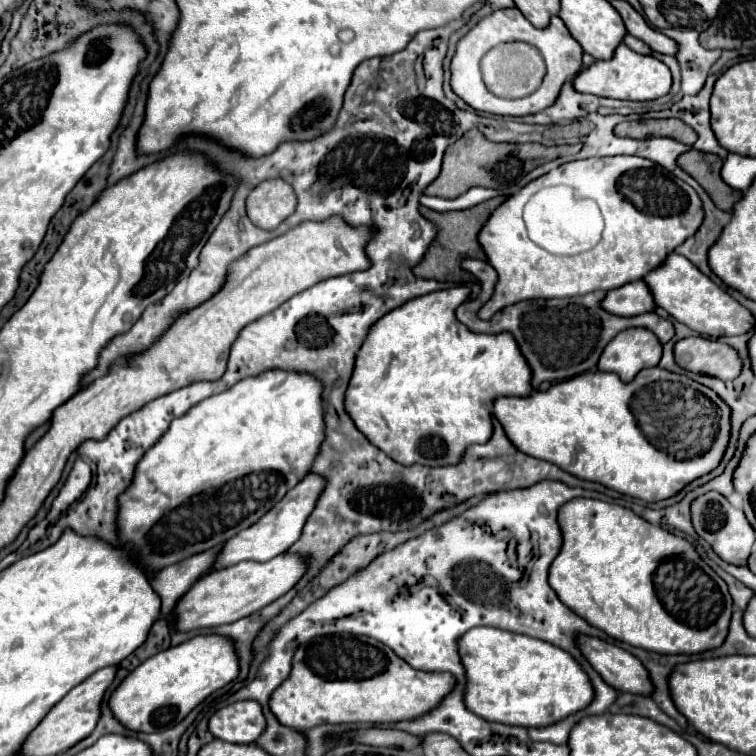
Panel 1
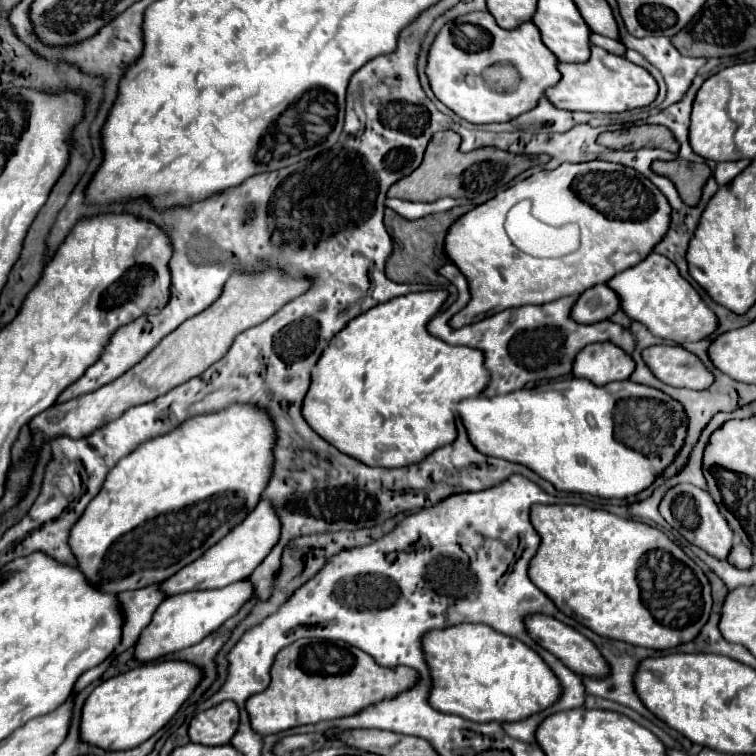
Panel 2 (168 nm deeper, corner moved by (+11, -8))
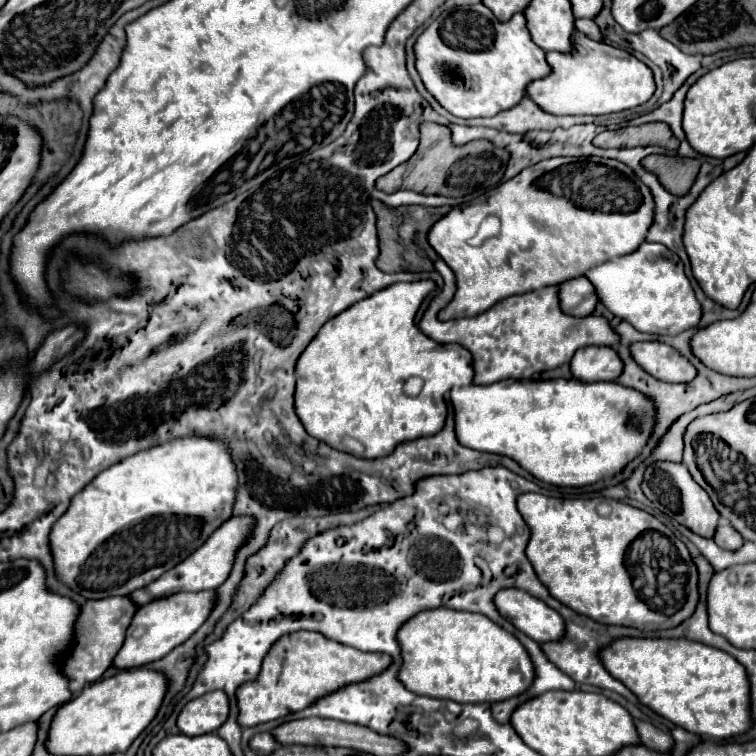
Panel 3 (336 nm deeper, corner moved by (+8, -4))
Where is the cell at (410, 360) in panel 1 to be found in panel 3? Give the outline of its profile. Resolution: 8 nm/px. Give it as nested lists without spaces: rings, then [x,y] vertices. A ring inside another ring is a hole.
[[[432,280],[420,282],[400,282],[388,286],[366,300],[360,300],[330,320],[308,344],[296,364],[296,414],[310,436],[326,442],[328,446],[348,452],[356,458],[384,458],[396,450],[396,446],[416,440],[420,436],[434,436],[444,428],[448,406],[444,396],[452,388],[468,386],[474,378],[472,354],[456,344],[438,344],[428,338],[416,326],[414,318],[424,302],[424,298],[436,288]],[[412,376],[424,380],[424,388],[418,396],[404,394],[404,382]]]

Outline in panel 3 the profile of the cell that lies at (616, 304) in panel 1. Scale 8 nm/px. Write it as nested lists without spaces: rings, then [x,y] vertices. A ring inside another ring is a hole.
[[[584,276],[560,286],[560,308],[570,316],[588,316],[598,302],[600,298],[596,296],[594,284]]]

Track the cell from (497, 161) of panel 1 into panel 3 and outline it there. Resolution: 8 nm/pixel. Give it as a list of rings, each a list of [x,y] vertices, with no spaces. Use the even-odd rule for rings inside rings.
[[[422,124],[420,126],[420,146],[416,154],[406,162],[396,166],[392,172],[378,180],[378,190],[416,190],[420,194],[440,194],[440,196],[464,196],[478,198],[488,190],[496,188],[506,172],[510,154],[496,148],[490,140],[474,140],[464,146],[452,144],[452,132],[442,124]]]

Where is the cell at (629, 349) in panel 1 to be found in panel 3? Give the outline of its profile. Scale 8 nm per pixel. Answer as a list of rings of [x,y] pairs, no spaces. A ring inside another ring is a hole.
[[[588,346],[580,348],[570,362],[570,370],[574,378],[600,382],[600,380],[616,380],[624,364],[614,348],[608,346]]]

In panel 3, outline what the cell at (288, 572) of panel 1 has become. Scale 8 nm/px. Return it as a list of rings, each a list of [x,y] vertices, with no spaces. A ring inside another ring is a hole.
[[[202,590],[202,592],[178,592],[168,598],[158,598],[140,606],[126,632],[126,642],[116,654],[114,666],[128,670],[164,658],[176,646],[186,642],[204,624],[204,620],[212,614],[216,606],[216,600],[218,600],[216,590]]]

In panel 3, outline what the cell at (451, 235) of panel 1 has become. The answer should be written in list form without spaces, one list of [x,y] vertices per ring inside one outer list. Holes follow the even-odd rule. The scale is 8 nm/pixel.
[[[380,200],[370,202],[376,212],[376,226],[378,226],[378,238],[380,238],[380,256],[376,260],[376,266],[382,272],[432,272],[434,260],[438,258],[432,246],[428,244],[428,232],[430,228],[446,216],[452,206],[440,206],[440,208],[424,208],[424,206],[404,206],[404,208],[386,208]]]

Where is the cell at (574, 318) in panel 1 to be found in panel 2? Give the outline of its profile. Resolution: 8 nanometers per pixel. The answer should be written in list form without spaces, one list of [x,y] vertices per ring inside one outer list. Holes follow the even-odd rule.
[[[443,264],[439,274],[445,276],[459,292],[457,300],[445,310],[439,312],[433,320],[429,320],[427,328],[433,336],[453,344],[453,346],[469,346],[477,348],[485,356],[485,366],[489,370],[489,386],[483,390],[483,396],[497,396],[521,390],[527,382],[537,380],[551,380],[561,378],[563,374],[571,374],[575,354],[585,348],[587,344],[595,342],[613,342],[615,346],[623,348],[627,354],[633,352],[635,340],[627,328],[621,328],[615,322],[603,320],[597,324],[579,324],[569,318],[569,310],[575,304],[573,296],[565,296],[565,300],[553,300],[553,304],[539,304],[539,306],[525,306],[525,308],[509,308],[505,312],[497,312],[497,316],[485,318],[477,324],[469,324],[459,330],[449,328],[449,318],[457,314],[463,304],[469,302],[469,288],[465,276],[453,264]]]

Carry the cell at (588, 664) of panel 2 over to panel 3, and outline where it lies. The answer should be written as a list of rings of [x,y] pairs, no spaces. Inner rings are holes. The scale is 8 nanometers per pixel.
[[[514,588],[504,590],[500,596],[496,596],[496,606],[508,622],[540,644],[558,642],[566,636],[562,616],[528,592],[518,592]]]

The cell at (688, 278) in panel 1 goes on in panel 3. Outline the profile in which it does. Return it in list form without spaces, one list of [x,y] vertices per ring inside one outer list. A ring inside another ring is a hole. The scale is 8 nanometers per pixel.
[[[644,242],[642,248],[628,256],[592,268],[586,278],[592,280],[602,304],[640,332],[676,336],[688,328],[696,328],[702,320],[702,306],[694,296],[680,258],[662,244]]]

